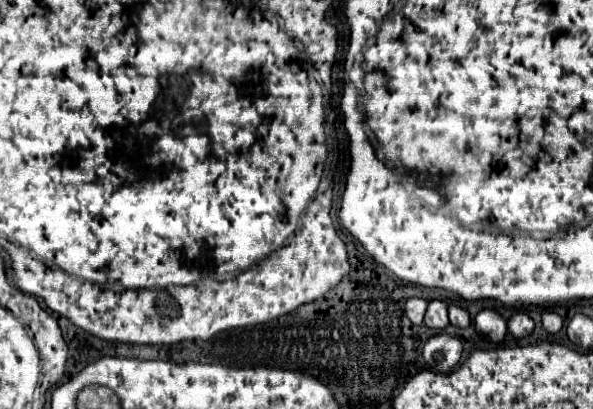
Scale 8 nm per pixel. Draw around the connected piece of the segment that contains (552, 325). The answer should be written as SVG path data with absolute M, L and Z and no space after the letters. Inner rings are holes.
M546 313L542 317L542 325L548 333L558 333L562 329L562 319L556 313Z

